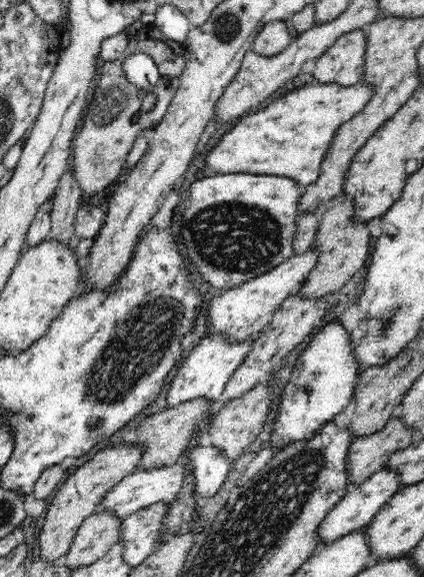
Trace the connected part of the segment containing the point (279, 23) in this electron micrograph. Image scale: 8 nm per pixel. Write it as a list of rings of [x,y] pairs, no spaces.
[[[273,20],[266,23],[257,37],[252,41],[252,49],[265,57],[281,53],[292,41],[291,32],[285,24],[285,20]]]

